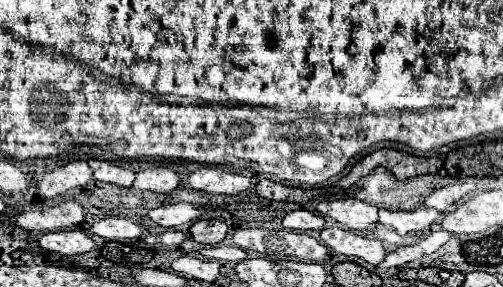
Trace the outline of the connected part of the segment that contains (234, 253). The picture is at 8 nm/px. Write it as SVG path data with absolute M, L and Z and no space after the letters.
M213 246L204 248L199 253L207 259L216 259L225 262L240 262L247 257L244 250L232 246Z

